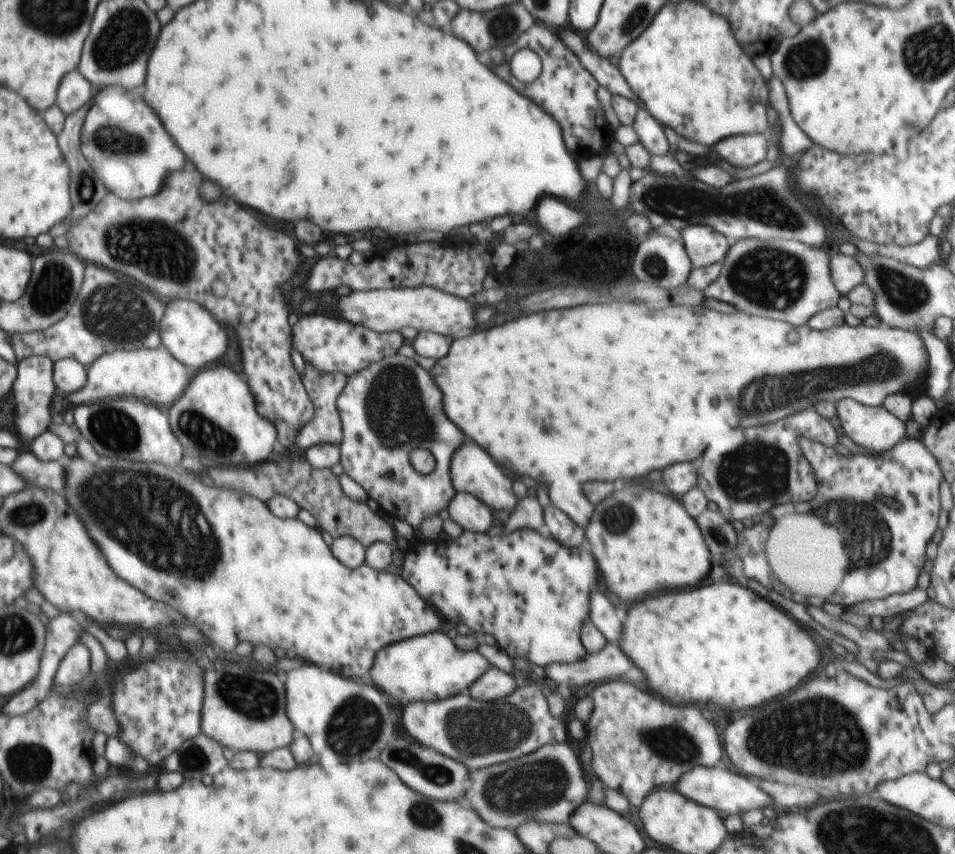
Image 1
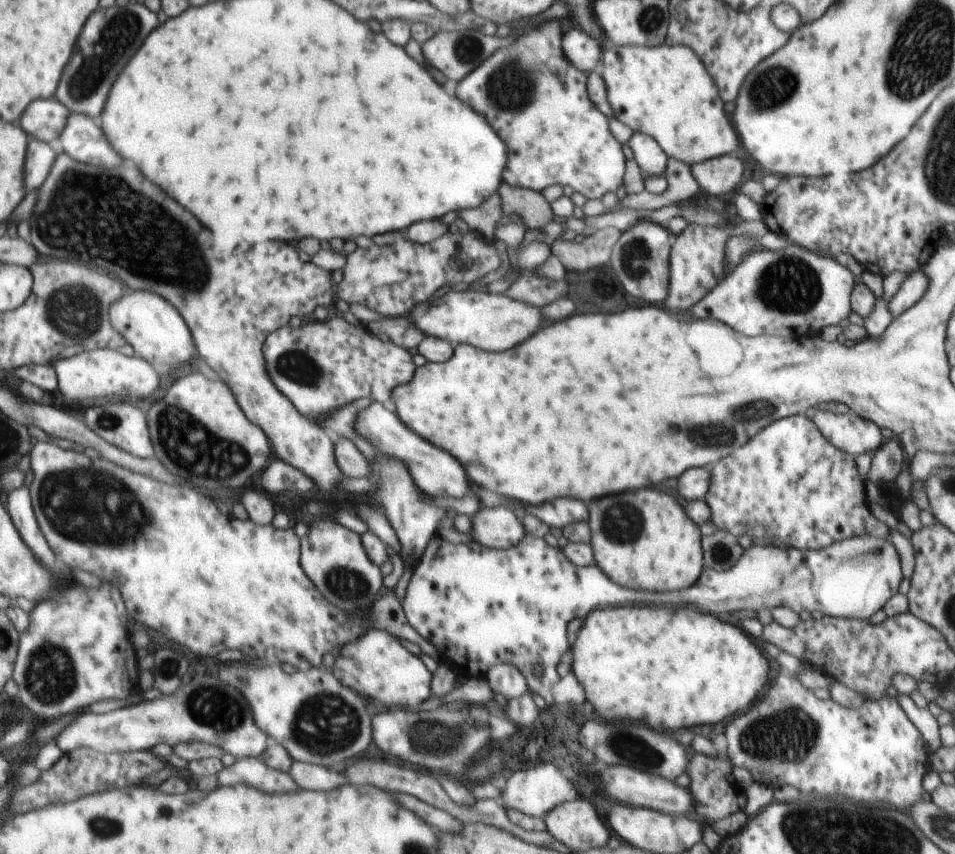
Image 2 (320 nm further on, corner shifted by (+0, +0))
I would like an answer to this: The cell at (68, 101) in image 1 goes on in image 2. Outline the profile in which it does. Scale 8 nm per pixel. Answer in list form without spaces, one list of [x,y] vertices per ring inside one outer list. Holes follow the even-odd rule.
[[[56,98],[40,99],[28,106],[28,114],[20,118],[20,126],[33,139],[56,145],[69,116],[70,111]]]

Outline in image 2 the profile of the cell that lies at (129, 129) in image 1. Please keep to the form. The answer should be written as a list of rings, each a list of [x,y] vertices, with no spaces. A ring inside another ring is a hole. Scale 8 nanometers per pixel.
[[[70,114],[56,145],[60,152],[84,164],[112,168],[122,162],[118,153],[110,150],[98,122],[84,115]]]

